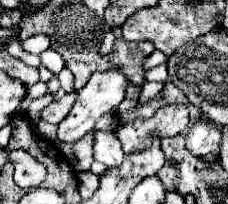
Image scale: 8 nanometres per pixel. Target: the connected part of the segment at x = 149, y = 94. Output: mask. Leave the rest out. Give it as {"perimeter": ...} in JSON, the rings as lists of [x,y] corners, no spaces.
{"perimeter":[[[147,82],[142,86],[142,91],[139,96],[139,103],[144,104],[154,98],[163,89],[164,83]]]}

